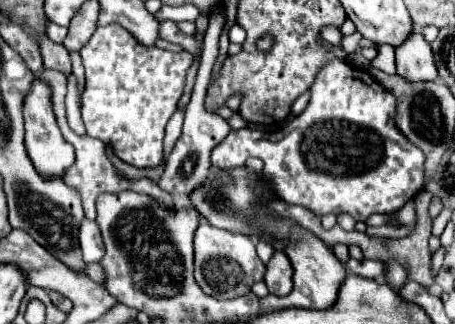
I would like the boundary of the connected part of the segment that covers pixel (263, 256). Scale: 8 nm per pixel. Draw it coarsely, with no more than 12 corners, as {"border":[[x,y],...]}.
{"border":[[259,241],[257,255],[267,264],[275,249],[270,242]]}

